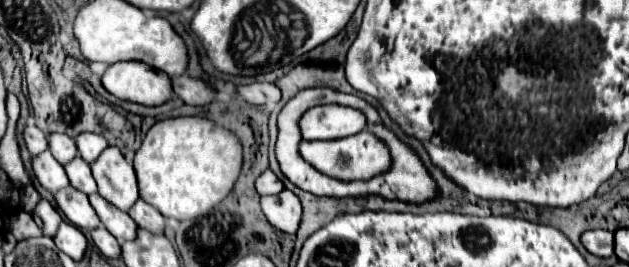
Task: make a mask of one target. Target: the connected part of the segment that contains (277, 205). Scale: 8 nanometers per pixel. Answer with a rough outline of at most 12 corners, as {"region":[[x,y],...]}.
{"region":[[284,190],[262,196],[268,222],[286,234],[296,234],[302,204]]}

